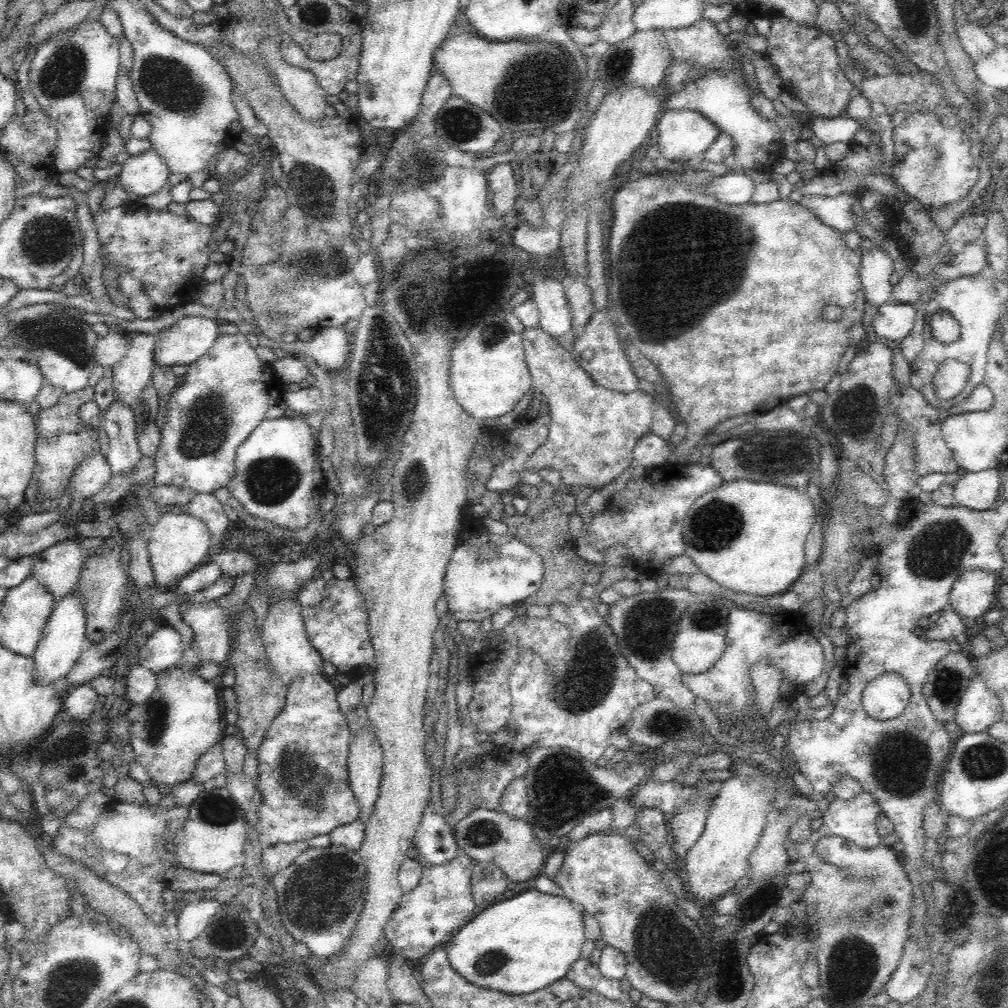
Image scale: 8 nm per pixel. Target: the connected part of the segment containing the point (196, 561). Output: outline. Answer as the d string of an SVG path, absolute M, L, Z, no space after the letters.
M172 511L162 512L151 526L143 532L148 541L150 565L158 588L171 590L180 583L192 570L207 559L211 546L211 534L207 526L197 518L184 513Z

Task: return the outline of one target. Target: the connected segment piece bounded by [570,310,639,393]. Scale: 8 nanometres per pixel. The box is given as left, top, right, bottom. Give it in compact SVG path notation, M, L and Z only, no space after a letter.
M608 310L596 312L590 322L574 337L575 343L570 351L576 358L577 364L588 372L592 380L616 392L627 393L639 388L638 378L622 349L621 339Z

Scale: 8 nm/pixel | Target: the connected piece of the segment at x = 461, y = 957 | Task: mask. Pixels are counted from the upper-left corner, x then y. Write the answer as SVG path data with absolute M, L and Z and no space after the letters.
M538 890L482 909L443 944L452 968L474 986L506 994L530 994L566 977L586 940L581 912L564 896Z

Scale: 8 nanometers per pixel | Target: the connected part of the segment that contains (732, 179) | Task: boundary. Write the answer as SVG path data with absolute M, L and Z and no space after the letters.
M731 169L724 176L712 178L706 188L722 204L748 204L754 185L754 181L744 172Z

